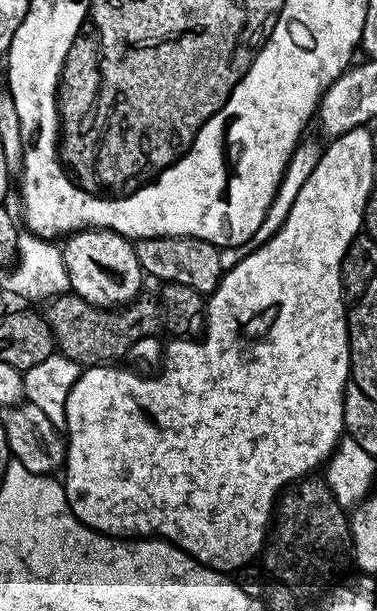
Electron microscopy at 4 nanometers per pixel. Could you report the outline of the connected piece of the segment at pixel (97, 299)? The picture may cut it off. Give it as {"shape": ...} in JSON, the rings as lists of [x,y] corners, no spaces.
{"shape":[[[81,229],[63,242],[64,262],[70,275],[70,290],[77,293],[86,303],[101,307],[124,307],[141,296],[140,284],[146,281],[146,274],[138,263],[135,244],[120,233],[108,229]]]}

